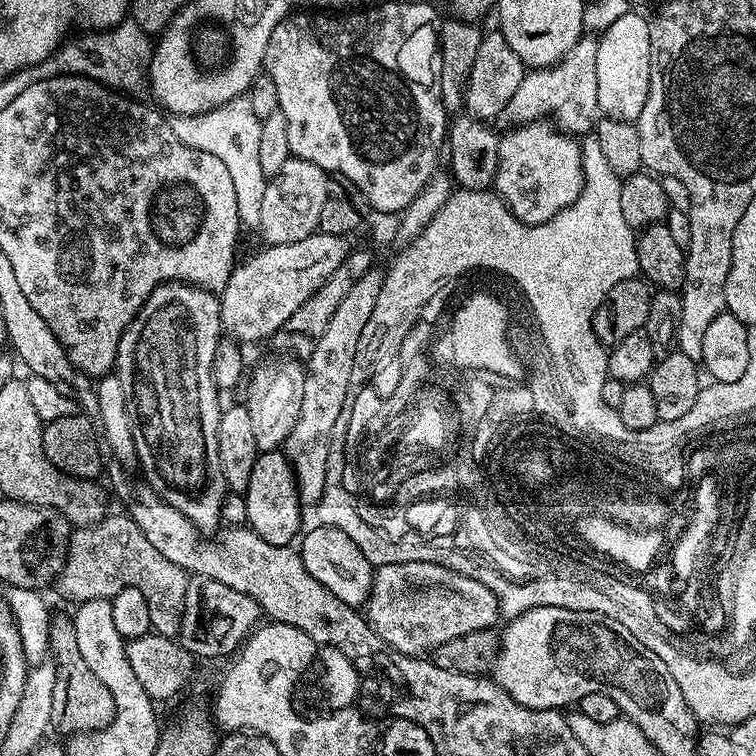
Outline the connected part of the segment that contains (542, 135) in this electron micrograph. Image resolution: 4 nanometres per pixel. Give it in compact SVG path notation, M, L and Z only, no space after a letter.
M547 119L535 120L505 131L500 136L498 174L494 191L523 224L545 224L572 206L584 186L584 150L577 137L560 131Z

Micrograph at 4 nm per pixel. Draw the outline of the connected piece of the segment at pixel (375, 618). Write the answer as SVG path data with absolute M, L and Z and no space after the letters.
M408 561L397 564L381 564L375 569L372 577L372 593L368 595L366 619L368 625L388 643L393 652L401 652L408 657L423 657L431 654L442 642L462 638L474 630L496 628L501 619L498 598L490 588L484 586L475 576L456 573L444 565L430 561Z

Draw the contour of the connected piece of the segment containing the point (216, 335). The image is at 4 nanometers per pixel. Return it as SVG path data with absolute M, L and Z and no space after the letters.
M160 284L150 298L146 298L140 312L122 334L114 369L122 382L122 390L126 390L136 460L144 471L143 479L204 534L215 533L221 527L224 497L229 493L228 483L222 474L222 462L218 458L218 422L222 403L212 380L214 350L221 336L220 298L217 293L208 292L195 284Z

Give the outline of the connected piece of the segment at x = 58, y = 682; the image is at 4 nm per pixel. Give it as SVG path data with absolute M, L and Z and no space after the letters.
M69 618L53 619L48 634L50 660L55 664L53 716L51 727L60 731L64 738L82 732L96 732L111 725L115 716L115 700L106 685L89 669L77 647L75 623Z

